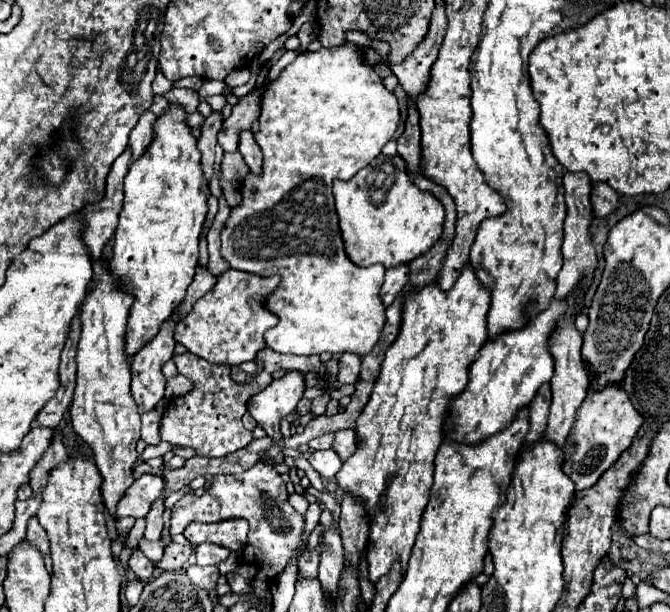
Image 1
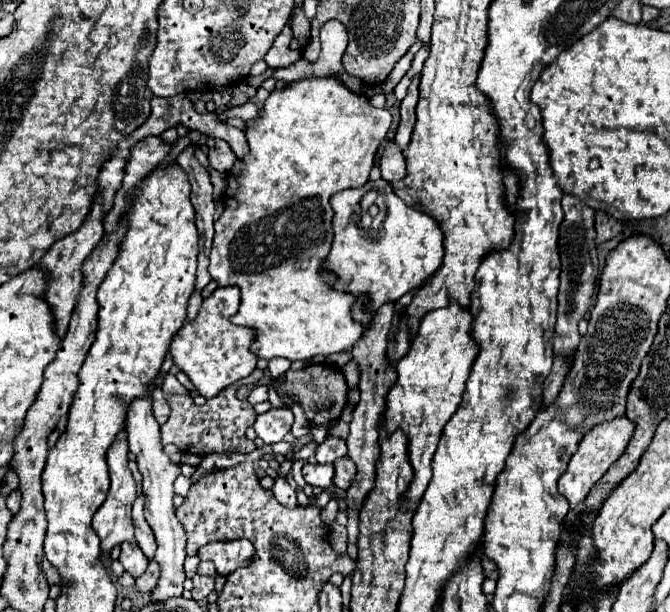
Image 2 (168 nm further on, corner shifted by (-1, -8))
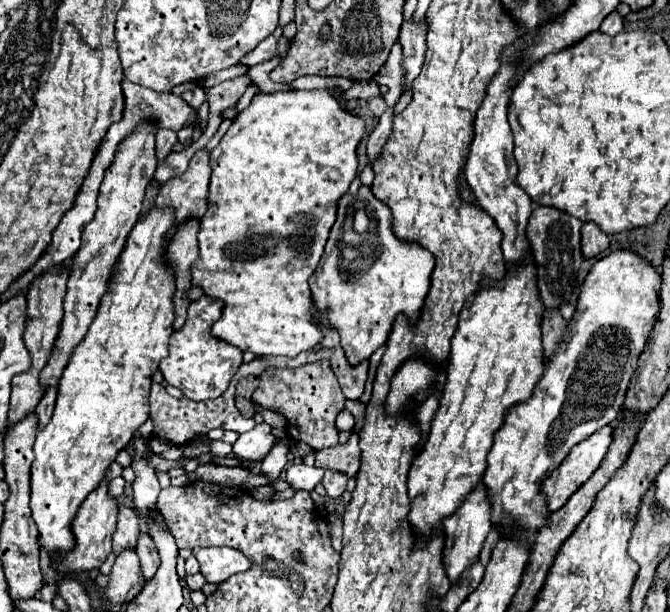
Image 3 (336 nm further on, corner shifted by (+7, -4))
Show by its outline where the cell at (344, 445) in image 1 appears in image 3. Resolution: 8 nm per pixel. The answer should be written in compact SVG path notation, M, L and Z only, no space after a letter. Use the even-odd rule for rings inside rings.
M325 472L323 476L323 486L327 490L327 496L329 498L341 498L341 494L345 492L345 486L347 486L347 476L341 474L341 472Z

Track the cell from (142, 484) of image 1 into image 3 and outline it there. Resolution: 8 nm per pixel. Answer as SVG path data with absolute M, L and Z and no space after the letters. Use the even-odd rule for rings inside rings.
M147 534L139 536L139 540L137 540L137 554L141 558L141 570L143 570L143 578L147 582L147 580L153 578L153 572L157 572L157 568L161 564L157 548L155 548L151 536L147 536Z

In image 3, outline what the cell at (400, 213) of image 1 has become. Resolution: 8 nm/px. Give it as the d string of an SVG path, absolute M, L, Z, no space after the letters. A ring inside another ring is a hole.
M361 186L357 198L367 202L371 206L373 216L377 218L379 256L375 260L375 266L369 268L367 272L347 278L341 272L339 264L341 262L339 234L333 232L315 274L309 278L315 308L319 314L323 314L323 318L329 320L333 328L337 328L341 336L341 348L345 350L345 358L351 366L369 360L369 356L387 342L393 320L399 314L403 314L409 320L409 324L417 324L417 316L421 316L421 304L425 302L429 290L431 272L435 268L435 260L433 254L429 254L429 250L421 248L415 242L413 244L401 242L393 234L391 210L371 194L369 186Z

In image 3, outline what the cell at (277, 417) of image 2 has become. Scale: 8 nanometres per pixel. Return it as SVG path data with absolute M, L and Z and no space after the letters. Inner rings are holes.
M263 422L263 424L257 424L253 430L239 434L237 442L233 444L233 454L239 460L261 462L273 448L273 444L275 444L275 438L271 434L271 426Z

